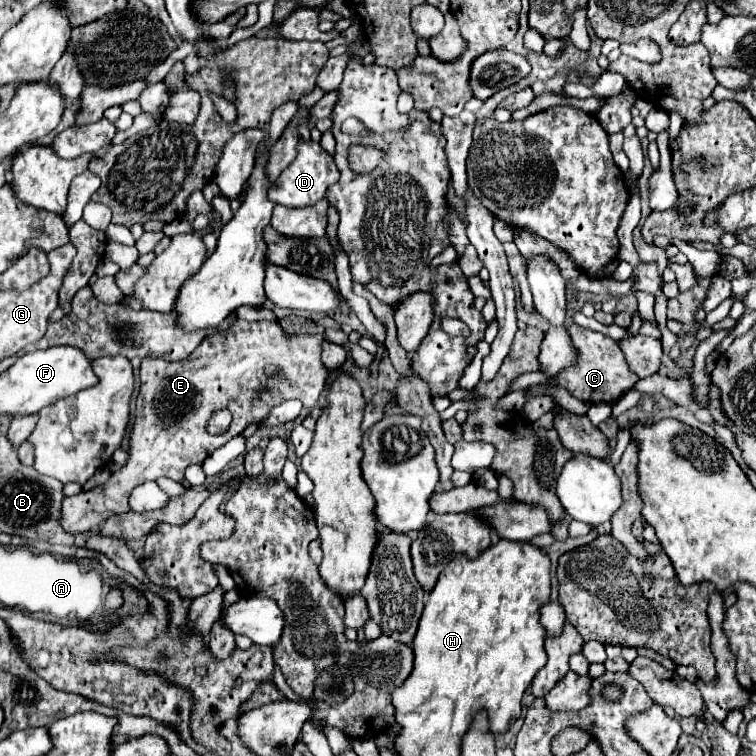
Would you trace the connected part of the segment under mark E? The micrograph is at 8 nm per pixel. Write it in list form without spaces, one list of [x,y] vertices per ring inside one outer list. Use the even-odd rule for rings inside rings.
[[[237,319],[229,329],[211,333],[201,341],[197,351],[189,355],[183,361],[167,363],[163,359],[143,359],[141,363],[141,391],[137,397],[137,411],[135,411],[135,423],[131,431],[131,449],[129,449],[129,461],[123,469],[115,471],[111,479],[105,485],[99,485],[87,493],[79,493],[73,497],[65,497],[61,505],[61,517],[59,523],[63,531],[67,533],[85,533],[85,531],[97,531],[99,525],[117,513],[127,513],[131,511],[129,507],[129,495],[131,491],[145,483],[145,481],[155,481],[157,477],[165,475],[173,481],[183,479],[183,471],[191,463],[203,463],[215,449],[225,445],[229,439],[235,435],[241,435],[243,429],[251,423],[259,423],[269,411],[287,401],[287,399],[299,399],[305,409],[311,409],[327,381],[327,367],[321,363],[321,341],[323,335],[295,335],[287,337],[285,331],[277,321],[241,321]],[[265,365],[275,365],[277,373],[267,375]],[[227,407],[233,415],[233,423],[225,435],[219,437],[203,437],[205,425],[209,417],[221,409]]]

